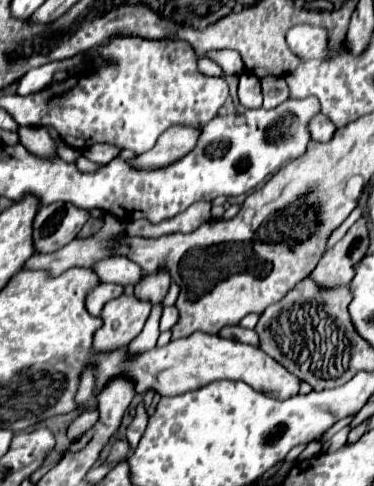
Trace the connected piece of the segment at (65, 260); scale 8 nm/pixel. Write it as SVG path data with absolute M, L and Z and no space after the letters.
M105 217L103 229L87 239L73 239L71 243L63 245L61 249L53 253L35 253L31 255L23 269L43 269L49 273L49 277L57 277L61 271L69 267L91 267L95 261L105 259L111 255L109 245L117 235L125 233L125 225L115 221L115 217Z

